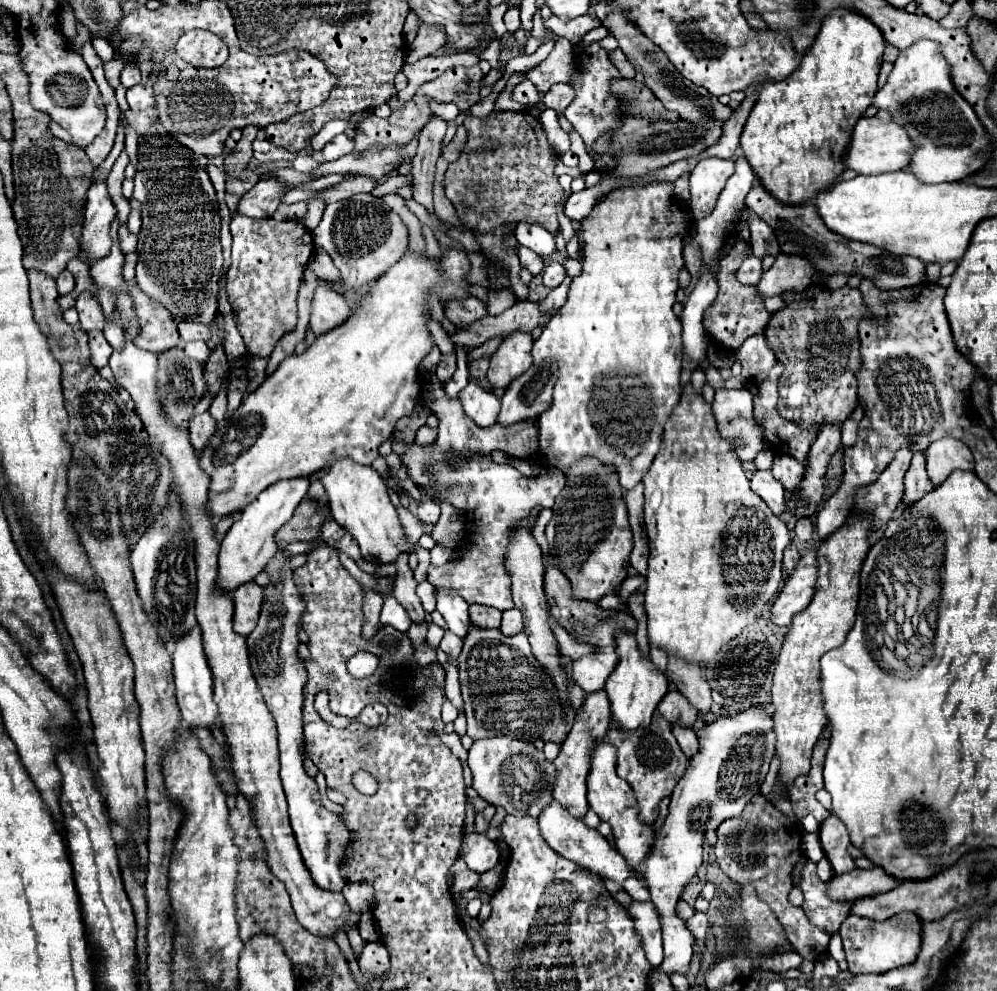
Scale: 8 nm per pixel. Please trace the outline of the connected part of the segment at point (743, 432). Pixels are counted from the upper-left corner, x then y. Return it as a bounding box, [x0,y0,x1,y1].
[712,389,768,461]

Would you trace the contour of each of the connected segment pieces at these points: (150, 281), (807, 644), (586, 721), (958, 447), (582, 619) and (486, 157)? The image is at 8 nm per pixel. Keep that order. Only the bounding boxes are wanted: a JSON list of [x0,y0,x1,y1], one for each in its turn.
[[134,115,222,325],[772,517,870,789],[552,691,610,819],[926,437,974,485],[544,567,636,647],[444,111,566,235]]

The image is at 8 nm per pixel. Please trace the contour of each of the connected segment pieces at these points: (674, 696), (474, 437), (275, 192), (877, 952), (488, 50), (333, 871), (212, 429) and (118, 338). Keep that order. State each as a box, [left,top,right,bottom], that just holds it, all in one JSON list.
[[658,691,698,727],[426,347,538,459],[236,179,286,217],[840,911,922,975],[478,39,502,67],[246,555,350,891],[190,413,216,451],[104,323,122,349]]

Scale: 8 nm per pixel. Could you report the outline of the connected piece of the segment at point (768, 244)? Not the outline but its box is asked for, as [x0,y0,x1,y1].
[746,209,780,259]

